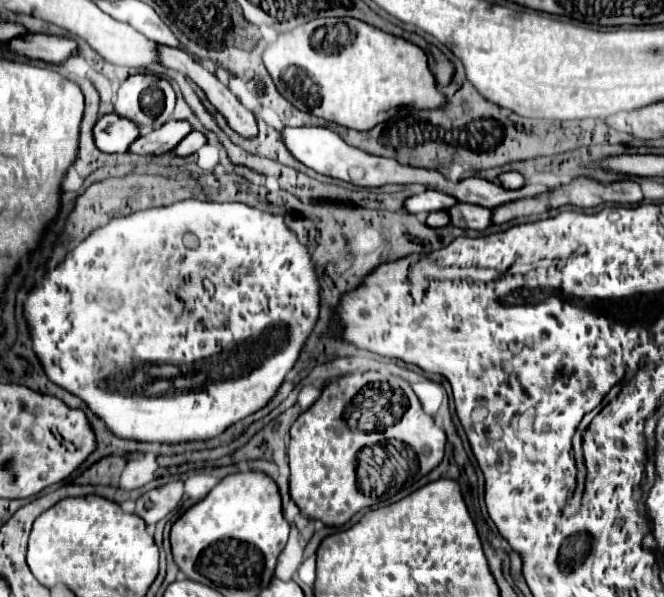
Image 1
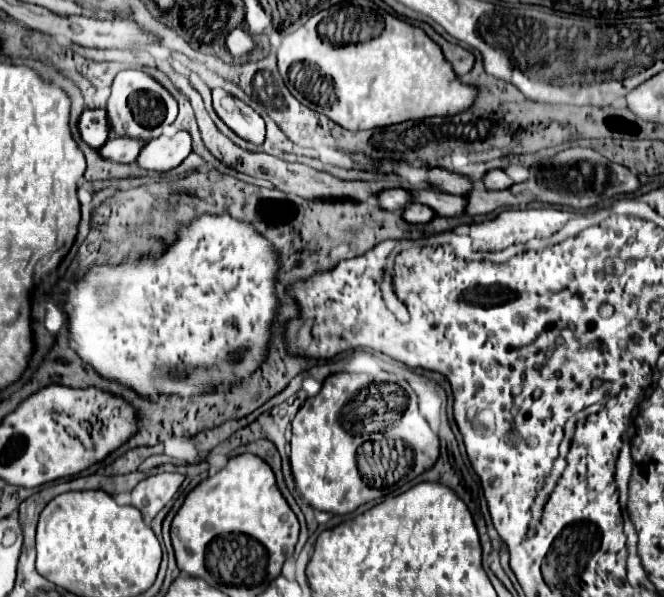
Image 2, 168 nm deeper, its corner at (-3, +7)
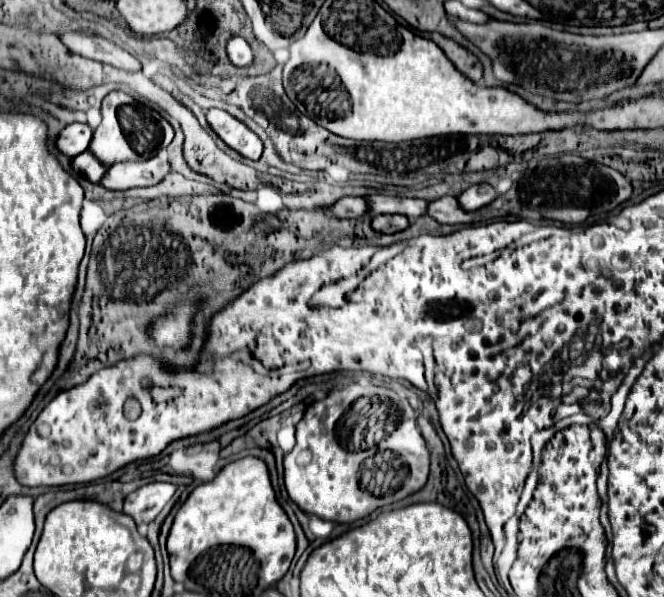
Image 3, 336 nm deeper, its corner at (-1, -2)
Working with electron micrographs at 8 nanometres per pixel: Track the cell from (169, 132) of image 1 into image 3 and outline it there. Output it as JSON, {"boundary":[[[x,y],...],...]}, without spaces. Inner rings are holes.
{"boundary":[[[85,151],[85,153],[81,153],[81,155],[77,155],[75,159],[73,159],[73,167],[77,169],[77,171],[81,171],[89,181],[93,181],[93,183],[99,183],[101,179],[103,179],[103,175],[107,173],[107,165],[103,165],[91,151]]]}

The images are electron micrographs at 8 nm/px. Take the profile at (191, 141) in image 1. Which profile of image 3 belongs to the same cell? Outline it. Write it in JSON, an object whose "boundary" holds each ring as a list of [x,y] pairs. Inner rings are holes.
{"boundary":[[[157,155],[145,161],[115,163],[111,165],[109,173],[105,173],[105,181],[101,181],[101,185],[117,191],[131,189],[131,187],[151,187],[163,181],[169,171],[171,171],[169,161],[163,161]]]}

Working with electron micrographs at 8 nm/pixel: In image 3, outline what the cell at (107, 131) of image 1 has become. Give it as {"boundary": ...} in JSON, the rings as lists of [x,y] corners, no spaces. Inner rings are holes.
{"boundary":[[[71,123],[61,131],[57,139],[57,147],[61,153],[69,157],[77,157],[79,153],[89,149],[91,137],[93,137],[93,129],[87,123]]]}

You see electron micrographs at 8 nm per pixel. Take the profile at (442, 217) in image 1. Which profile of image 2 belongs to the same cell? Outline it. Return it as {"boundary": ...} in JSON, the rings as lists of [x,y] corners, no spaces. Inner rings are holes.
{"boundary":[[[409,204],[407,208],[403,208],[403,220],[411,222],[411,224],[425,224],[433,218],[433,210],[429,206],[423,204]]]}

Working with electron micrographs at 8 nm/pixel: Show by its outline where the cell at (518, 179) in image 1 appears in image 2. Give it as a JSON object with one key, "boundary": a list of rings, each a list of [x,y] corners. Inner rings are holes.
{"boundary":[[[495,168],[495,170],[489,170],[489,172],[485,174],[483,184],[485,184],[487,190],[507,190],[507,188],[513,184],[513,180],[511,180],[503,170]]]}

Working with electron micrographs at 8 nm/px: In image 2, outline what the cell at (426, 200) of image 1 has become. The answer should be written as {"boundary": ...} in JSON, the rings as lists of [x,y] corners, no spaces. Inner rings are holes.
{"boundary":[[[393,188],[393,190],[381,190],[377,194],[377,202],[383,210],[391,210],[391,212],[399,212],[403,206],[407,206],[411,202],[411,194],[409,190],[403,188]]]}

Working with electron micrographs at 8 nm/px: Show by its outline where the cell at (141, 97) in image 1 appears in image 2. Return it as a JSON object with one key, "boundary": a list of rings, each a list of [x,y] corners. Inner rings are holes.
{"boundary":[[[125,70],[115,76],[105,110],[107,122],[111,124],[111,136],[125,136],[143,142],[157,138],[163,130],[163,122],[173,124],[173,120],[177,118],[175,98],[157,80],[141,70]]]}

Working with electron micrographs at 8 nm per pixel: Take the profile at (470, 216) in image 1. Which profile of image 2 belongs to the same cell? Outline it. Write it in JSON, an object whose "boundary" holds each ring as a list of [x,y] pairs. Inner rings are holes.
{"boundary":[[[411,190],[411,194],[415,194],[415,202],[433,208],[437,216],[455,216],[459,212],[465,212],[467,200],[463,196],[451,196],[437,190]]]}

